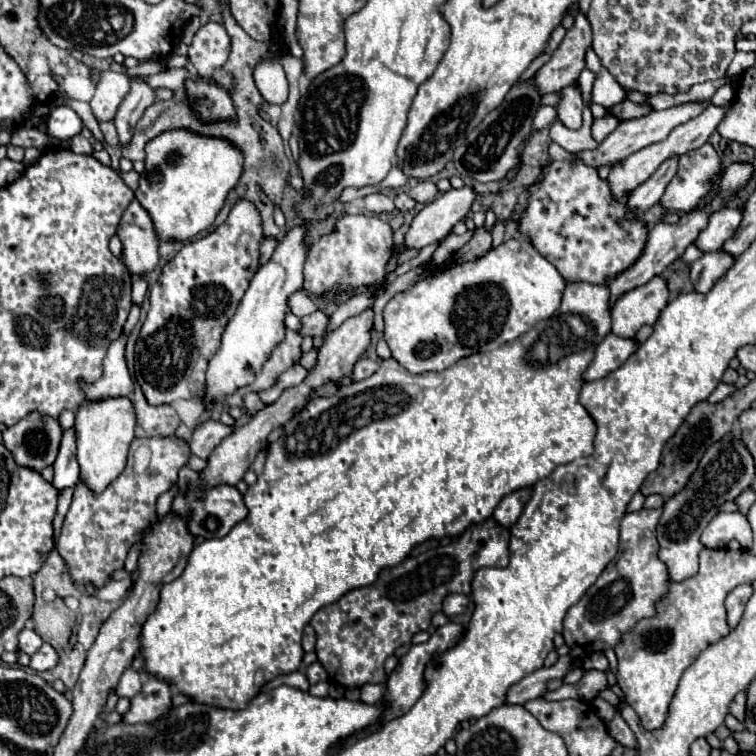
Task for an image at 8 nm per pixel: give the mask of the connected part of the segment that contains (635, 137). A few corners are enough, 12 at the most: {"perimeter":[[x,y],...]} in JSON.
{"perimeter":[[685,102],[621,120],[593,152],[575,156],[599,168],[665,140],[707,106]]}

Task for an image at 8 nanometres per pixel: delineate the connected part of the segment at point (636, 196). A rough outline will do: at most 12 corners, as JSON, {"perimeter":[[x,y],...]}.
{"perimeter":[[679,156],[665,160],[629,196],[629,208],[643,216],[661,200],[677,174]]}

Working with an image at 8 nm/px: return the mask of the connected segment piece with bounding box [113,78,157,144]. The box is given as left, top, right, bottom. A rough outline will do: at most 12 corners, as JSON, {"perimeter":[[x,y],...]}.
{"perimeter":[[131,80],[115,120],[119,142],[131,140],[137,120],[155,102],[155,90]]}

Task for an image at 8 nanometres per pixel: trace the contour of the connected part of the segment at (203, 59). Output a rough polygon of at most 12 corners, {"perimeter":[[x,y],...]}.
{"perimeter":[[217,22],[201,26],[187,58],[199,76],[213,78],[231,44]]}

